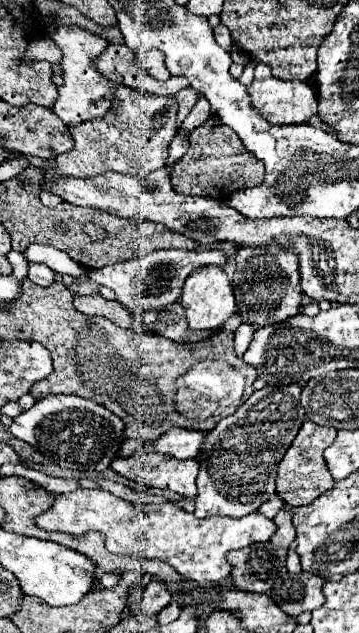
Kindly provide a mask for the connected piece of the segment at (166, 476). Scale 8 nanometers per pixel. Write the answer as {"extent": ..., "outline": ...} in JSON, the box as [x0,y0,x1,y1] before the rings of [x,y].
{"extent":[111,450,197,498],"outline":[[[141,450],[127,458],[115,458],[111,468],[119,476],[135,480],[143,486],[173,490],[187,498],[195,498],[197,494],[197,460],[177,460],[155,450]]]}

